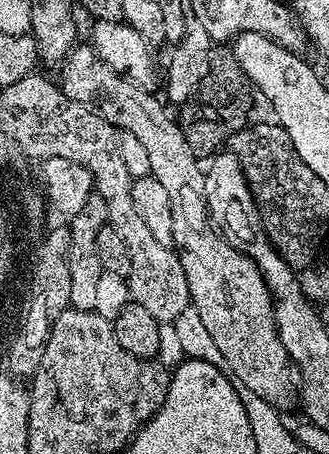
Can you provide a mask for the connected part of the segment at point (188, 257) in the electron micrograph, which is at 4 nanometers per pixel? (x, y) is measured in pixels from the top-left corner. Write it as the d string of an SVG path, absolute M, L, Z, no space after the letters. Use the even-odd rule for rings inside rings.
M87 44L73 46L71 52L62 60L60 71L58 84L61 92L78 103L90 106L100 117L105 117L109 125L134 135L134 139L138 139L138 143L146 147L146 156L150 159L150 175L158 179L162 187L166 187L166 195L170 198L170 215L174 219L172 245L180 255L182 271L186 271L190 303L196 308L203 325L214 338L218 351L222 351L228 369L235 377L242 379L242 383L246 383L246 387L250 387L254 395L266 399L266 403L270 403L276 409L287 411L291 405L295 406L300 396L300 372L290 359L286 347L280 342L272 293L268 290L268 284L264 282L264 276L258 266L242 250L236 248L231 240L221 236L212 224L204 190L205 170L190 151L190 143L186 143L182 135L179 120L173 114L172 117L168 114L169 106L163 100L160 102L155 97L155 92L138 87L125 74L114 71L101 61Z

